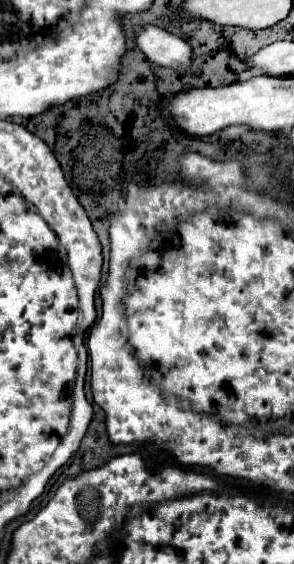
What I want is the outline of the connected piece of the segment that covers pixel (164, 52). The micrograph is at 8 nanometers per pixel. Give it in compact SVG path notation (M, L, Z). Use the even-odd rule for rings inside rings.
M141 26L141 30L135 34L135 44L151 62L159 66L187 70L191 64L191 46L183 38L157 26Z

